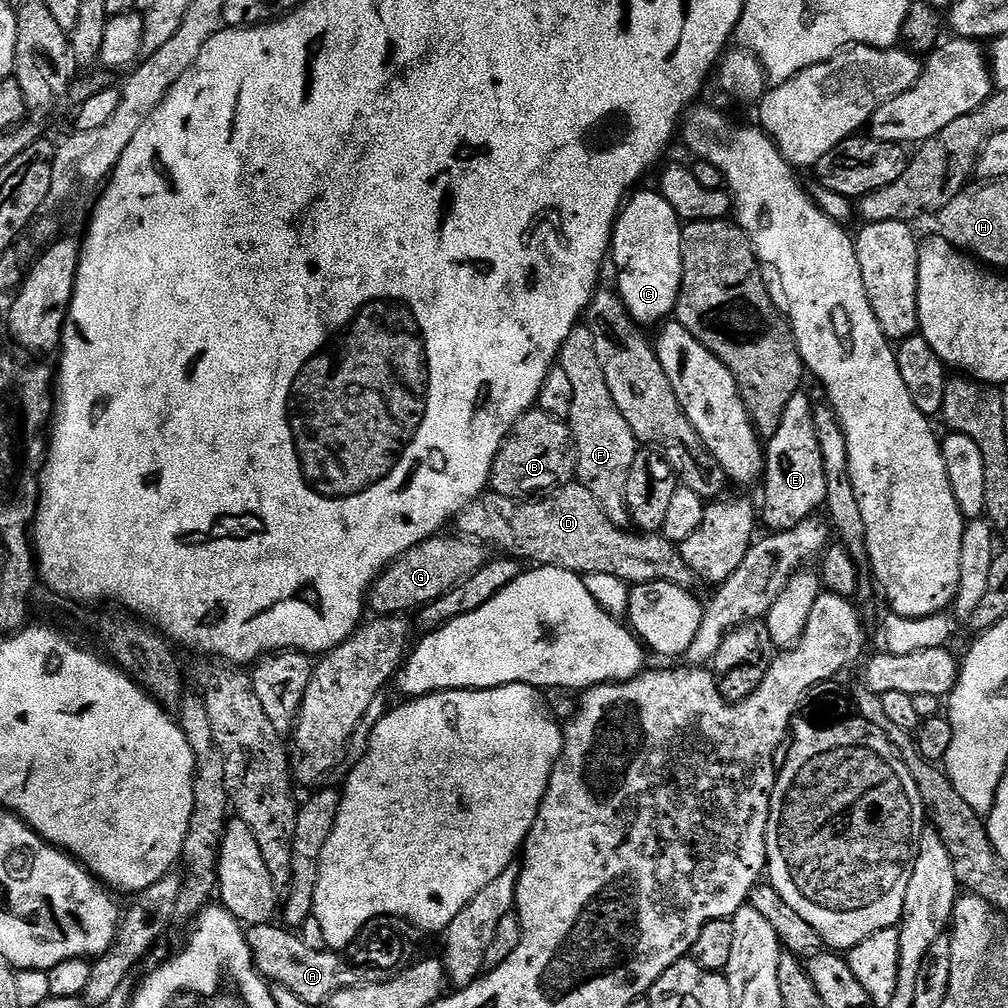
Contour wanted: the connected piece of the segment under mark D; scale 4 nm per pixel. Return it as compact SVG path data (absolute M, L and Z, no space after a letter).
M578 482L565 484L563 488L543 498L533 499L531 502L506 498L502 494L489 491L479 496L465 512L460 513L459 524L458 532L461 537L475 540L493 549L501 548L504 551L501 553L521 562L533 560L531 563L536 566L561 568L584 576L614 574L614 578L623 580L629 586L664 580L666 583L674 583L682 588L693 587L692 571L690 566L686 566L677 545L672 544L662 534L641 534L639 531L620 528L614 522L610 522L606 510L600 505L600 500L594 498L594 494L590 494L590 490L586 490Z

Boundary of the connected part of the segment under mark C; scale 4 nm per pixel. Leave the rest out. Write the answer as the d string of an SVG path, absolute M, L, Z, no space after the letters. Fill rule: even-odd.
M636 190L629 195L625 205L620 209L616 225L612 231L611 263L616 263L615 287L620 293L626 310L641 326L659 325L667 321L676 311L676 299L680 296L682 282L682 221L679 214L666 202L659 191L640 192Z

